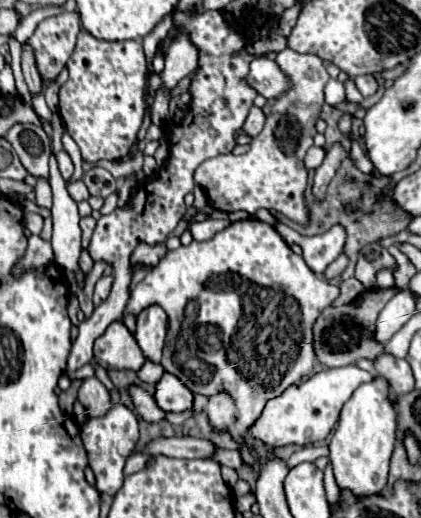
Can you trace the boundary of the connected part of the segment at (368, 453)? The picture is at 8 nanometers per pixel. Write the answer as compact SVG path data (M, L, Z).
M376 376L372 382L358 386L352 398L342 406L336 432L330 440L330 462L340 488L348 488L358 496L380 494L386 488L388 464L396 442L396 408L390 400L386 378Z

